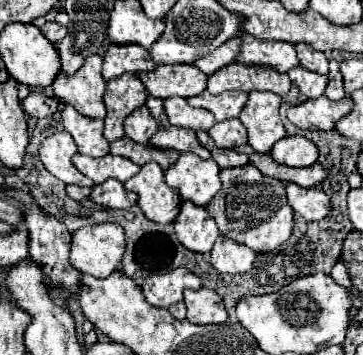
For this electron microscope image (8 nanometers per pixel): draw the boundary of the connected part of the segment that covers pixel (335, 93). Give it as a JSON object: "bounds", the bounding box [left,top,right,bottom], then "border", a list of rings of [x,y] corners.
{"bounds":[326,59,346,101],"border":[[[330,59],[330,73],[328,73],[328,87],[326,87],[326,97],[328,99],[332,99],[332,101],[338,101],[338,99],[342,99],[342,97],[346,97],[346,93],[344,93],[344,87],[342,87],[342,73],[340,73],[340,67],[338,67],[340,63],[338,61],[334,61],[334,59]]]}

